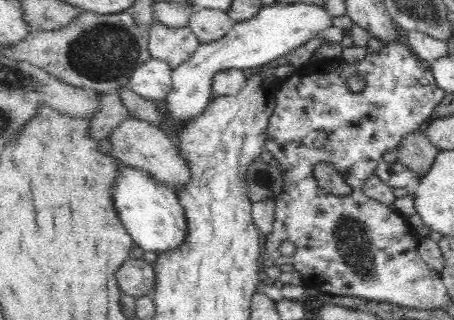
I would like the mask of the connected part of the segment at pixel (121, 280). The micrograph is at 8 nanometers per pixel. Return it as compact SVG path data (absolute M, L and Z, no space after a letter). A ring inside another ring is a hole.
M130 254L116 270L116 282L122 294L130 294L138 300L152 294L156 284L156 272L144 258Z

